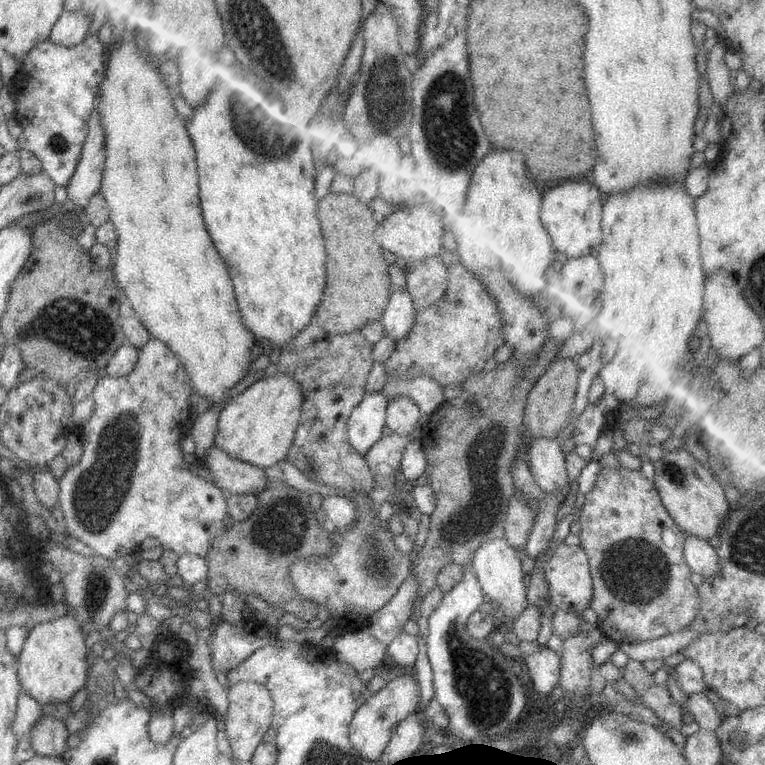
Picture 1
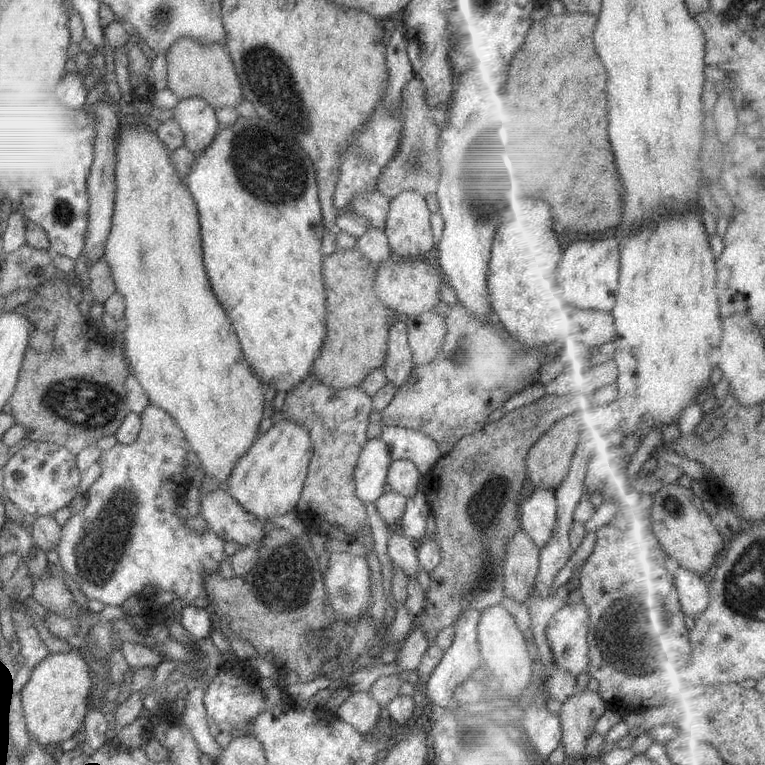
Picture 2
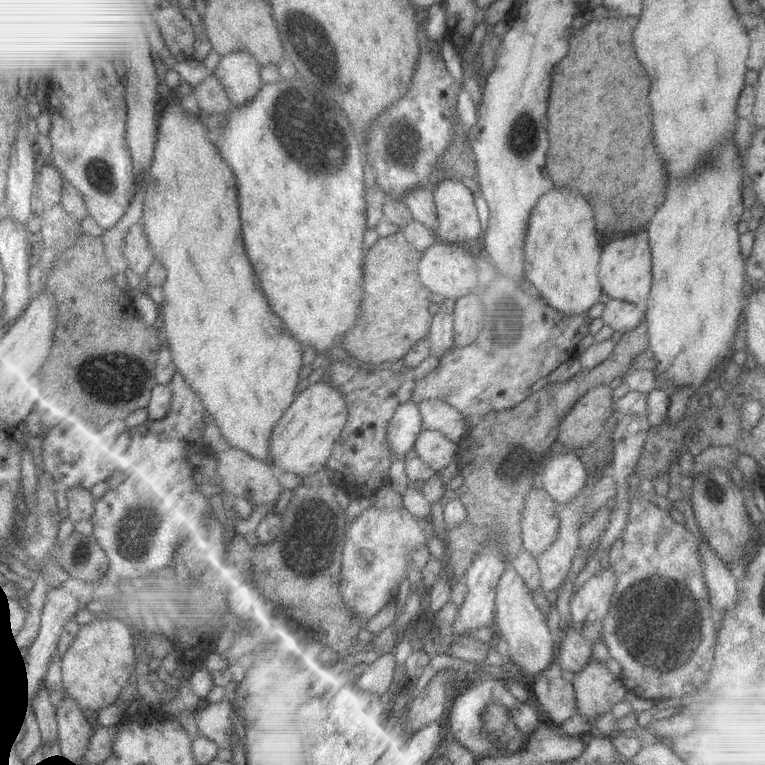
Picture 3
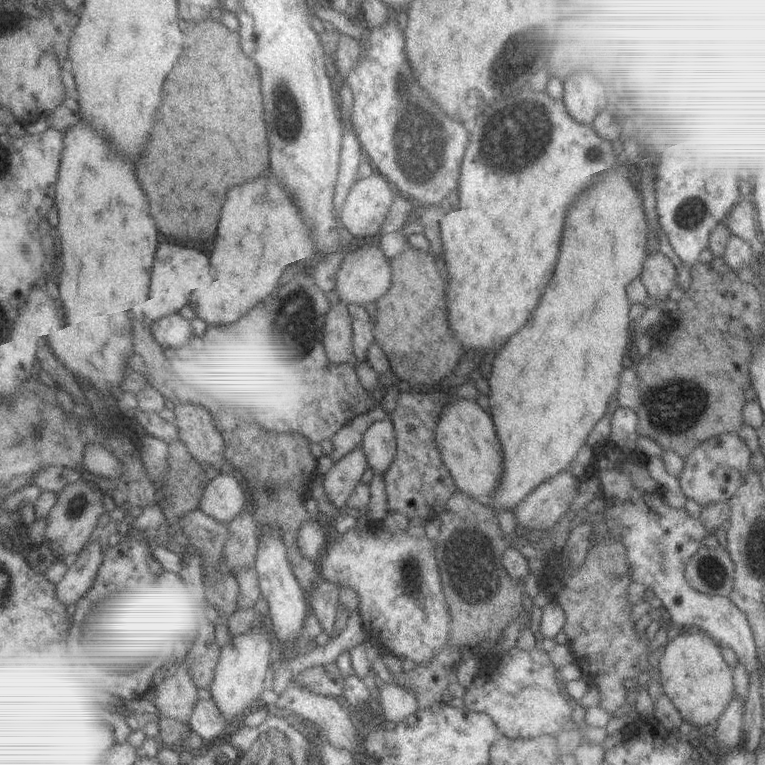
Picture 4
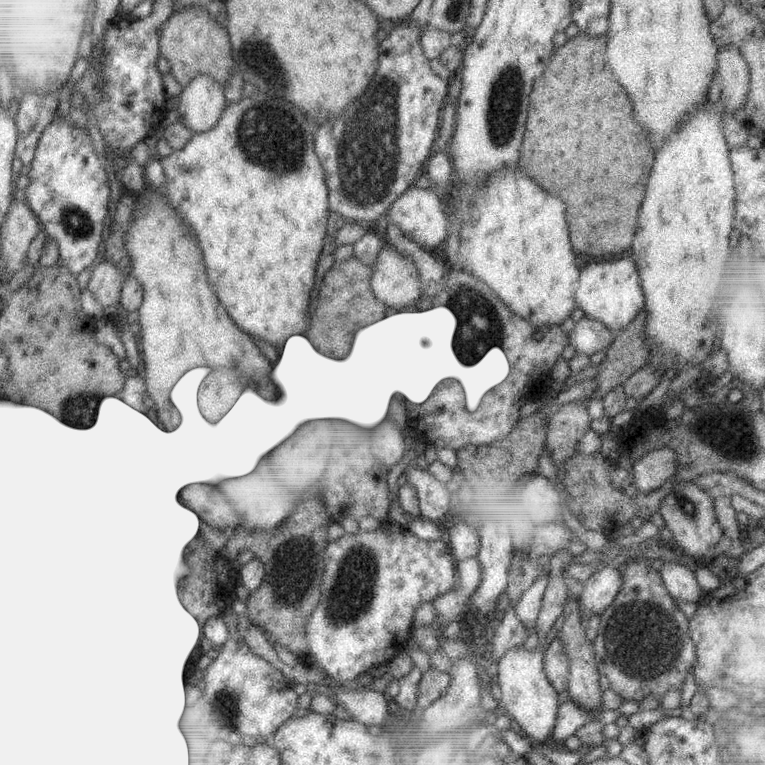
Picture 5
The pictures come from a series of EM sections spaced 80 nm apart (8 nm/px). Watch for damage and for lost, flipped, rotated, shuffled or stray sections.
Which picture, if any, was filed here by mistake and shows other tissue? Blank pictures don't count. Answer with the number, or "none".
none

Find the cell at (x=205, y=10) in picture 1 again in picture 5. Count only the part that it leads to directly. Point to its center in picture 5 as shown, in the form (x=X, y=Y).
(x=191, y=41)

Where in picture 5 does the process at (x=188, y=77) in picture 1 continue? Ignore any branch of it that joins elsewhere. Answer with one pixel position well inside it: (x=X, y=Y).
(x=199, y=106)

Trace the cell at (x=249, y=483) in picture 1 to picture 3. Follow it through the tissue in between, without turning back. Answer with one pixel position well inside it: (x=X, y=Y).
(x=244, y=476)

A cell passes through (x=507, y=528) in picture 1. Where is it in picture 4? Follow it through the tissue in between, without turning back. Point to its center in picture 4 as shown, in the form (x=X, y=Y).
(x=241, y=549)

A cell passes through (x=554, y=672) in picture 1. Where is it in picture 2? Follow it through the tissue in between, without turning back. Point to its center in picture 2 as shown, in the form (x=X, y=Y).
(x=543, y=729)

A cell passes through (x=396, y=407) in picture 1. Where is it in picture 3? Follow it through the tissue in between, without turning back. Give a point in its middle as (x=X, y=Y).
(x=432, y=447)

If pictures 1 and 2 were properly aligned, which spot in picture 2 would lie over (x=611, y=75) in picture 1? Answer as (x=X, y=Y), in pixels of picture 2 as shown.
(x=629, y=129)

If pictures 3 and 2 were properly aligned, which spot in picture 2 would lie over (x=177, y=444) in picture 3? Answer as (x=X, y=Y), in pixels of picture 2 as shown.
(x=149, y=477)

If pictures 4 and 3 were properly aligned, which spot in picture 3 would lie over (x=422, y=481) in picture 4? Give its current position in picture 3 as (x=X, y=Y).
(x=360, y=452)

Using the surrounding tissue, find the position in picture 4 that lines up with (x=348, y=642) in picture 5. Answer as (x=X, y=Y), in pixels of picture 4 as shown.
(x=418, y=634)

